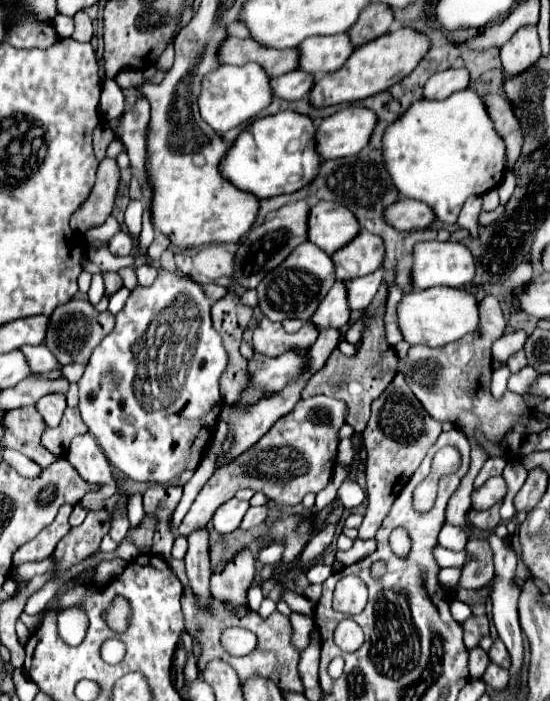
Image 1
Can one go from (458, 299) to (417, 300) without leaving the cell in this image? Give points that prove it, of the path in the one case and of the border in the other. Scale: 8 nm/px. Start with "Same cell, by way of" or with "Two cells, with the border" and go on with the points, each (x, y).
Same cell, by way of (440, 302)

